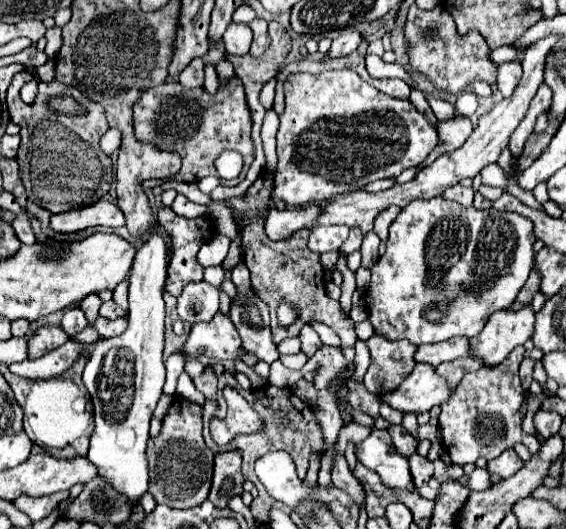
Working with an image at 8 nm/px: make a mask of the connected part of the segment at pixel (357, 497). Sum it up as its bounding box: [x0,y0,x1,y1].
[332,457,366,507]

